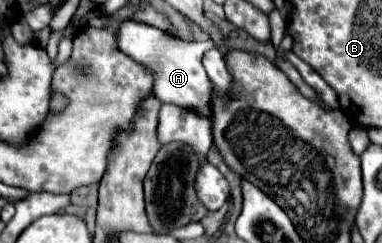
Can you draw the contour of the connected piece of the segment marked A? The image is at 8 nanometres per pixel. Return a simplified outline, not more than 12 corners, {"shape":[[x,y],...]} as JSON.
{"shape":[[125,21],[119,49],[155,73],[155,97],[211,119],[211,81],[191,43]]}

